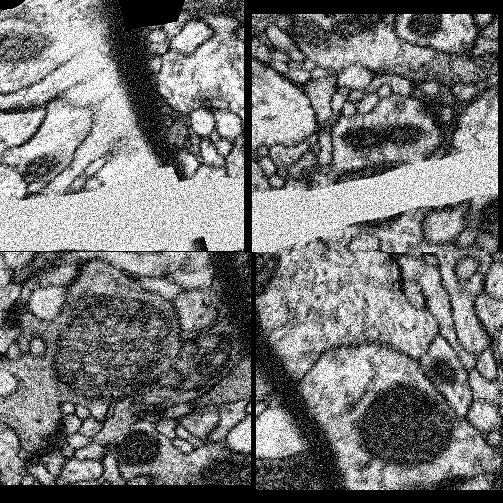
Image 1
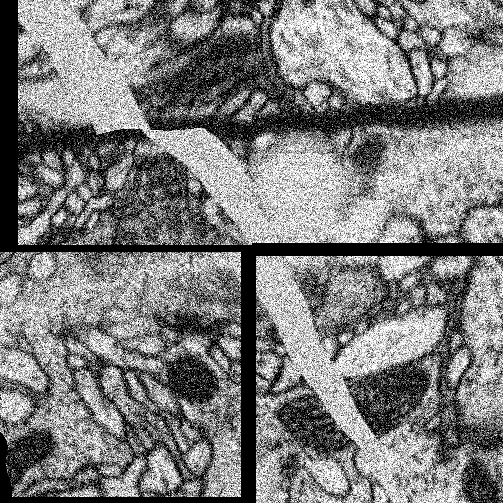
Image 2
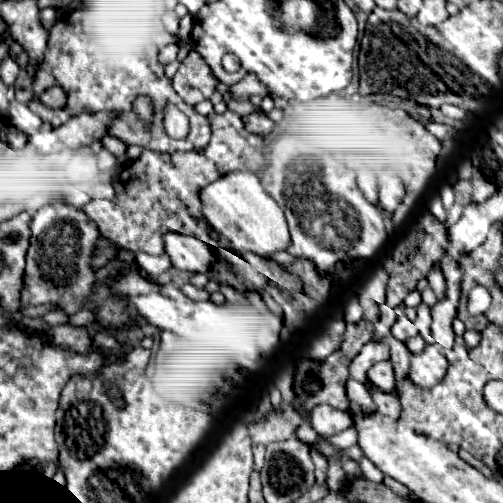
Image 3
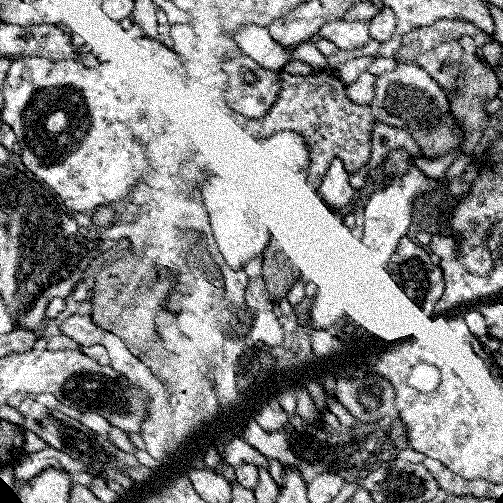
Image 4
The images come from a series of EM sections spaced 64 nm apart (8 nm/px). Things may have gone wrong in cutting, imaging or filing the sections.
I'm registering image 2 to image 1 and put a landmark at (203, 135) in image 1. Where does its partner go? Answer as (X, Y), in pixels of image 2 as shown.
(313, 101)

